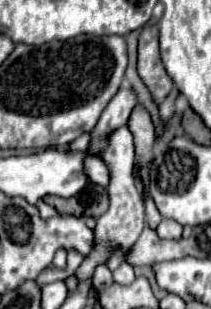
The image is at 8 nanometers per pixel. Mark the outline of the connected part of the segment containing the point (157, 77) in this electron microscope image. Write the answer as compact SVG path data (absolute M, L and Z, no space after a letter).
M145 26L139 36L139 64L137 64L139 76L149 88L153 102L161 104L165 96L173 88L173 80L163 68L161 56L159 56L159 30L157 26Z

